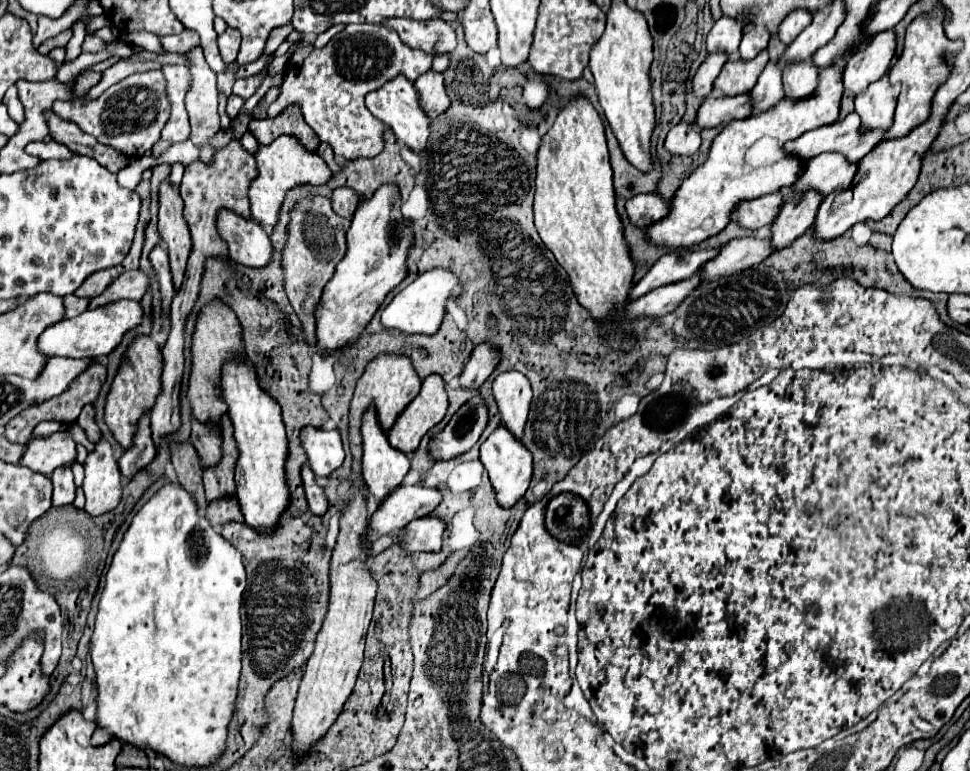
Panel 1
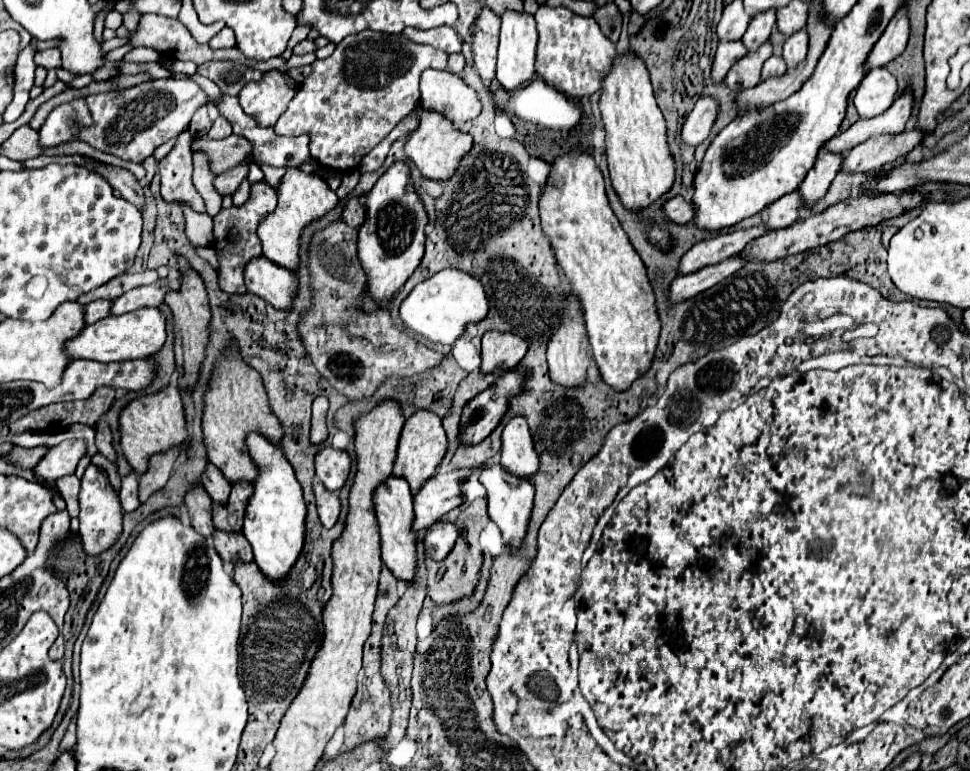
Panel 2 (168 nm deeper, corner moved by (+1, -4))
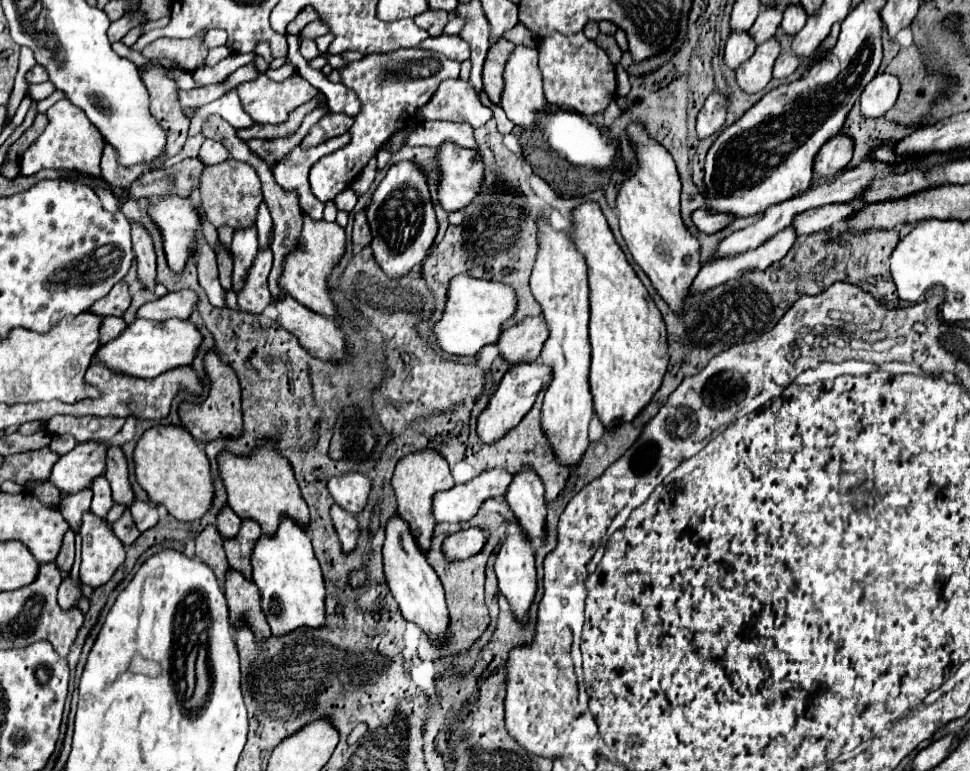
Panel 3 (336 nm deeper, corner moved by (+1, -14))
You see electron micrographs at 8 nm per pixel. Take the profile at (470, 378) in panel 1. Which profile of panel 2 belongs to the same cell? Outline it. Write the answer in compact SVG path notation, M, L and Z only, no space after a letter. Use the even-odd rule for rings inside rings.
M488 332L482 336L482 366L480 372L496 372L496 370L512 370L526 354L526 340L514 334Z

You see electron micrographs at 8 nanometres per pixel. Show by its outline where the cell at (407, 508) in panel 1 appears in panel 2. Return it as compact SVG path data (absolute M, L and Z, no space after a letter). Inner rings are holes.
M456 470L440 476L432 476L414 496L414 524L412 530L430 528L446 512L462 504L460 482L470 476L472 470Z

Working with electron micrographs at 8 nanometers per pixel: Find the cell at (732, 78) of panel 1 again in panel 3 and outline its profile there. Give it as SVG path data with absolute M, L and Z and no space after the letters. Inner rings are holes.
M776 38L766 40L756 48L752 58L748 58L738 70L736 78L744 92L760 92L772 80L772 66L780 54L780 42Z

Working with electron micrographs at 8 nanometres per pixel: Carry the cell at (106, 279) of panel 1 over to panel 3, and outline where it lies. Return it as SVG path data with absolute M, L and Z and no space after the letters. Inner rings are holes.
M122 280L120 284L116 284L116 288L112 288L112 292L108 292L108 296L104 296L104 300L92 304L90 312L98 316L122 316L128 306L130 306L130 292L128 284Z

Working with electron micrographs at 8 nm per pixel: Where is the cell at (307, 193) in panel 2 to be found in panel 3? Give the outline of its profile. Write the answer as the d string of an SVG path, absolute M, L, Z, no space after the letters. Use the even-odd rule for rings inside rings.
M304 216L304 228L300 236L298 250L286 256L284 260L284 272L280 276L280 286L300 304L310 308L312 312L320 316L330 316L336 318L336 302L332 300L328 278L334 270L334 266L340 262L340 258L346 252L346 234L344 228L338 224L328 224L326 220L314 222L308 216Z

